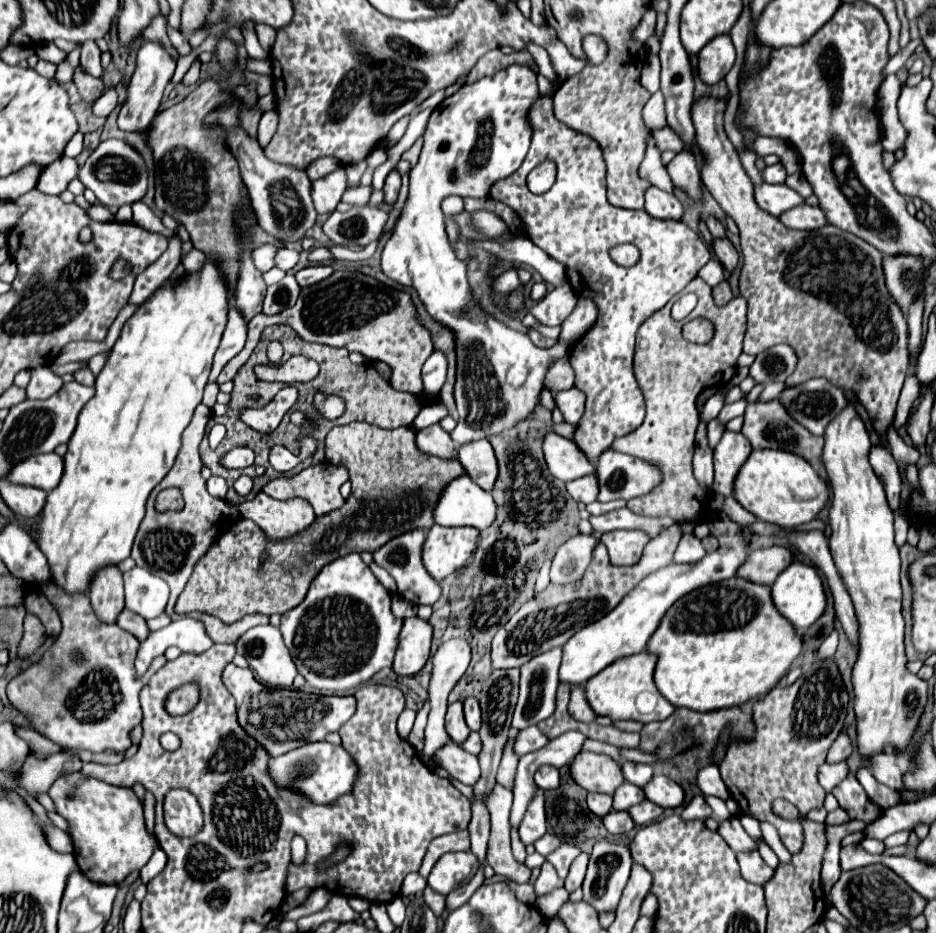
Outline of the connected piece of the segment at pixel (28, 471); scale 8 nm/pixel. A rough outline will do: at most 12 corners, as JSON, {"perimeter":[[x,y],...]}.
{"perimeter":[[54,452],[30,456],[12,468],[12,484],[50,492],[64,472]]}

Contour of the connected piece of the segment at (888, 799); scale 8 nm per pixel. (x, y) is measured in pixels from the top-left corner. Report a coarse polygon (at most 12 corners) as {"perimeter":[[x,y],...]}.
{"perimeter":[[862,766],[856,778],[862,782],[868,798],[876,806],[896,802],[888,786],[882,784]]}

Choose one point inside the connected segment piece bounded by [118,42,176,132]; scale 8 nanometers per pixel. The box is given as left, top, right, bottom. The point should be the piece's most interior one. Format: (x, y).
(154, 67)

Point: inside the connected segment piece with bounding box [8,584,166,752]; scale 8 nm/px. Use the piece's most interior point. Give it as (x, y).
(65, 696)

